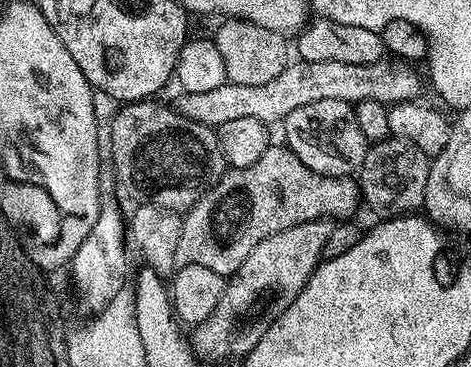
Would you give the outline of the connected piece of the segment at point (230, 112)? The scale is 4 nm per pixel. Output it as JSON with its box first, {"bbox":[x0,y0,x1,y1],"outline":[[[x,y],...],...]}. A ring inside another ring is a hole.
{"bbox":[177,58,422,129],"outline":[[[383,58],[380,62],[368,62],[368,66],[351,66],[349,62],[304,62],[295,59],[287,64],[284,70],[280,70],[279,76],[272,78],[260,86],[240,86],[229,82],[221,84],[216,90],[204,90],[200,94],[191,92],[179,95],[177,111],[187,116],[192,122],[200,122],[204,126],[218,129],[224,126],[224,122],[233,122],[236,118],[256,118],[268,126],[285,121],[292,110],[300,110],[300,106],[308,106],[308,102],[324,102],[324,98],[343,100],[351,106],[367,100],[368,102],[380,102],[387,106],[396,104],[409,104],[417,101],[422,92],[422,80],[413,63],[397,58]]]}

